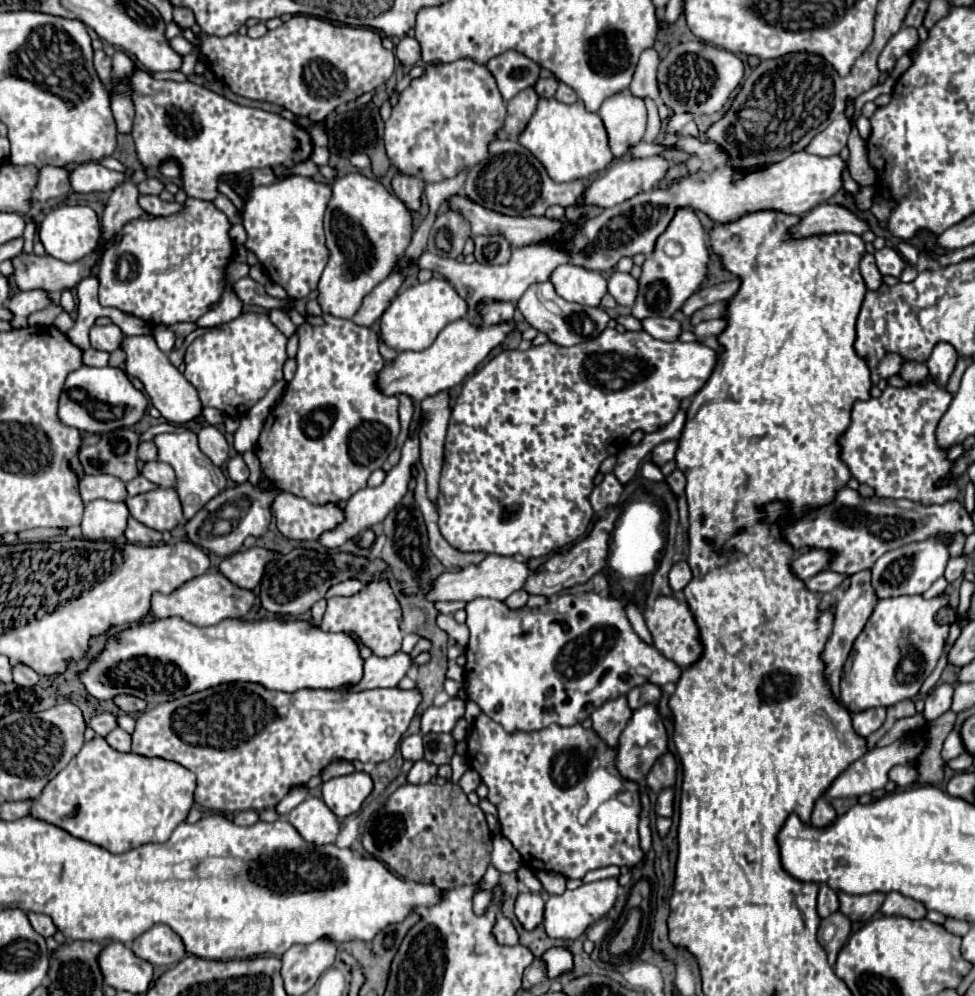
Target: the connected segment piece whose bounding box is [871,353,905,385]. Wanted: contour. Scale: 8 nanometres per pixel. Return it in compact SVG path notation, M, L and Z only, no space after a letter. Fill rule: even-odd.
M889 353L889 355L885 355L885 357L879 361L879 365L871 371L872 384L877 385L879 379L887 379L887 377L899 373L901 367L903 367L903 363L905 363L905 359L903 359L899 353Z

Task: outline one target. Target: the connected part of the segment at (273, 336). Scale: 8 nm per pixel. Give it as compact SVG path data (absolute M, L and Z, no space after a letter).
M243 313L231 323L209 329L185 353L185 379L197 389L205 407L215 407L227 417L243 417L267 391L283 379L287 337L263 313Z

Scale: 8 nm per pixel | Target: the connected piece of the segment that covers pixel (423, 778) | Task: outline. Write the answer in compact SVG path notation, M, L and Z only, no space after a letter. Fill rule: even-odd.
M417 761L409 773L407 773L407 781L409 783L429 783L433 777L437 775L437 767L433 763L427 763L427 761Z

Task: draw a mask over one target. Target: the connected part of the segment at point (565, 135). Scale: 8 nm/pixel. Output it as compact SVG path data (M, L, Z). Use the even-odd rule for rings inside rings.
M541 97L533 117L519 135L519 143L543 163L551 179L557 183L587 179L591 173L601 171L613 159L601 117L597 113L587 111L583 101L565 105L557 99Z

